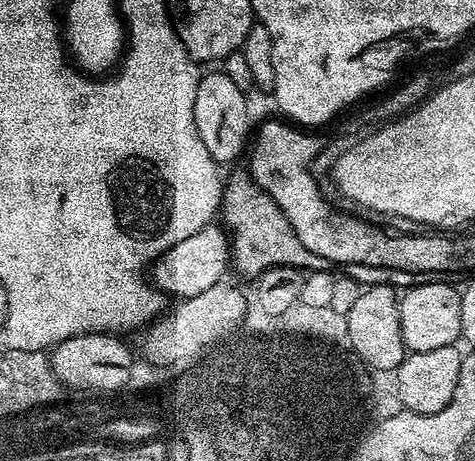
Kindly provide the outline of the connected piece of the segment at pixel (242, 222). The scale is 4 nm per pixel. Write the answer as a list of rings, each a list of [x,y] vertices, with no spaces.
[[[242,168],[225,175],[222,183],[220,222],[230,240],[233,269],[247,274],[250,280],[257,279],[260,274],[279,270],[281,266],[303,272],[315,270],[335,273],[336,265],[332,260],[316,256],[311,249],[304,248],[279,204],[253,179],[249,169]]]

